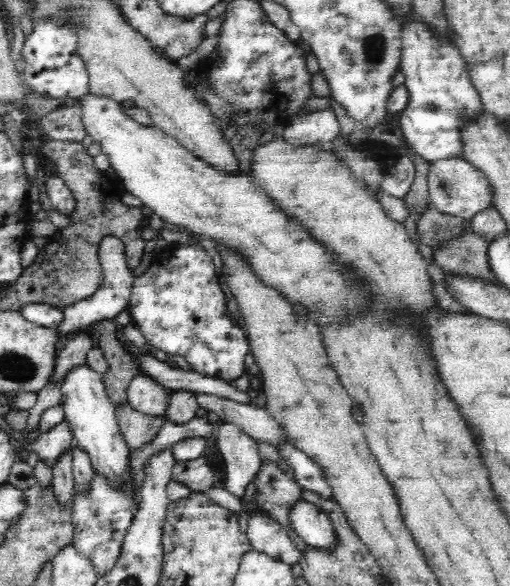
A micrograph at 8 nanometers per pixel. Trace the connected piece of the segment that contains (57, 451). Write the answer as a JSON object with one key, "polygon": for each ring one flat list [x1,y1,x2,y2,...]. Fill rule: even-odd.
{"polygon":[[65,418,53,428,41,433,35,441,31,443,25,441,25,448,35,452,38,460,46,463,53,470,58,459,70,450,72,444,75,442,72,431,70,431,70,425]]}

